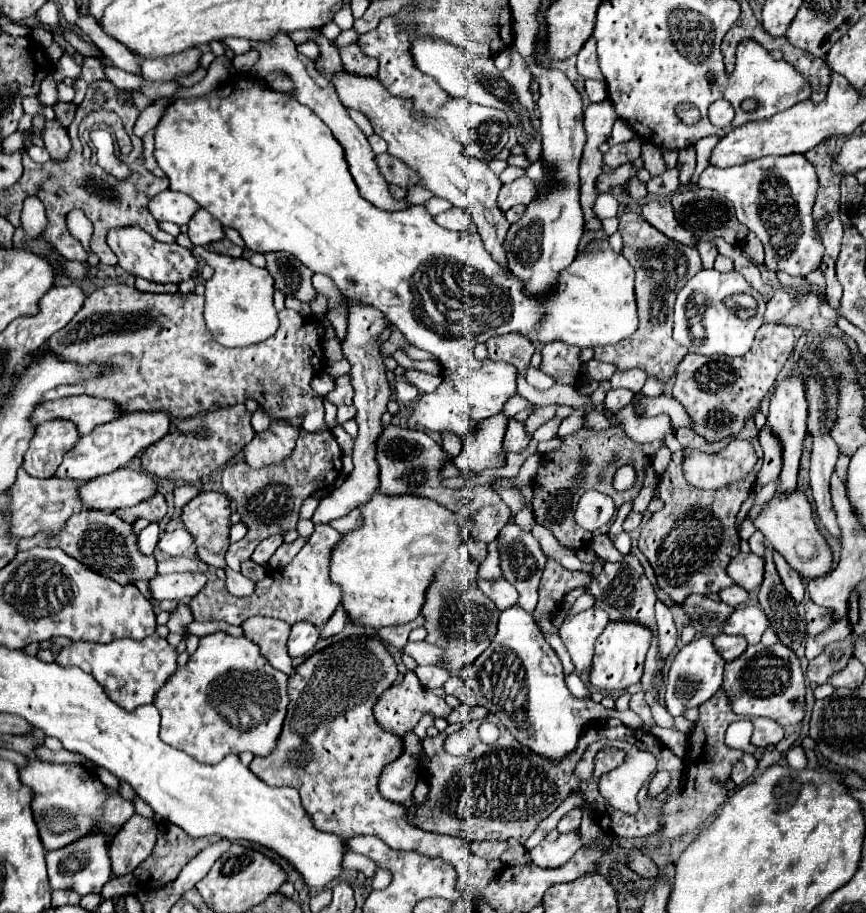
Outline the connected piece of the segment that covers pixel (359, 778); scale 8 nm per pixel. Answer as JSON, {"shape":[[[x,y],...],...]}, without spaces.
{"shape":[[[369,636],[345,638],[345,640],[333,642],[331,646],[327,646],[327,648],[323,648],[323,650],[311,654],[311,656],[309,656],[303,664],[299,664],[299,666],[295,668],[295,672],[289,676],[287,692],[289,692],[291,702],[289,702],[289,712],[287,712],[287,718],[285,718],[285,724],[283,724],[283,732],[281,732],[281,740],[277,742],[277,748],[275,748],[273,754],[269,754],[269,756],[255,756],[253,762],[249,764],[249,768],[251,768],[251,772],[253,772],[257,778],[261,778],[261,780],[263,780],[265,784],[269,784],[269,786],[291,786],[291,788],[295,788],[295,790],[301,794],[301,804],[303,804],[305,812],[309,814],[309,818],[313,820],[313,826],[315,826],[317,830],[337,834],[337,836],[343,838],[343,840],[345,840],[345,838],[351,838],[351,836],[357,836],[357,834],[373,834],[373,836],[381,838],[381,840],[383,840],[389,848],[393,848],[393,850],[415,850],[415,852],[425,854],[425,856],[439,856],[439,858],[443,858],[443,860],[449,860],[449,862],[455,866],[457,878],[461,880],[459,884],[465,886],[465,890],[461,890],[461,892],[467,892],[467,894],[469,894],[467,888],[473,888],[473,890],[479,890],[479,892],[481,892],[481,890],[485,888],[483,884],[489,884],[491,878],[497,874],[499,862],[487,862],[487,864],[485,864],[485,860],[475,858],[475,856],[471,854],[471,850],[469,850],[469,842],[465,842],[463,838],[447,836],[447,834],[437,834],[437,832],[427,832],[427,830],[421,830],[421,828],[413,826],[413,824],[407,820],[405,808],[403,808],[401,804],[393,804],[393,802],[381,798],[381,794],[379,794],[379,790],[377,790],[377,780],[379,780],[381,770],[383,770],[389,762],[393,762],[399,754],[403,754],[403,740],[401,740],[399,736],[393,736],[393,734],[385,732],[385,730],[377,724],[377,720],[373,720],[373,706],[375,706],[377,698],[379,698],[381,692],[385,692],[395,680],[397,680],[397,666],[395,666],[395,662],[393,662],[391,654],[387,652],[387,648],[385,648],[377,638],[369,638]]]}

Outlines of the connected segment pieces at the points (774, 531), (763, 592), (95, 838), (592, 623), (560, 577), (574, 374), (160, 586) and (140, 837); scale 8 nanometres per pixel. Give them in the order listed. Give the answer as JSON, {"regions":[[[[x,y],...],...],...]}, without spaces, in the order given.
{"regions":[[[[793,492],[791,496],[773,496],[763,508],[761,516],[755,520],[757,530],[761,530],[767,542],[781,554],[789,564],[805,578],[819,578],[831,572],[833,552],[829,542],[817,530],[817,524],[811,514],[811,504],[803,492]]],[[[765,544],[765,564],[767,566],[765,566],[765,580],[759,588],[759,604],[765,612],[765,616],[769,618],[773,630],[777,632],[779,642],[785,644],[787,648],[791,648],[793,652],[797,652],[803,644],[803,638],[807,636],[805,620],[797,612],[797,602],[785,590],[777,570],[775,570],[771,552],[773,552],[773,548],[769,544]]],[[[91,834],[81,838],[65,848],[47,852],[47,868],[49,868],[49,884],[53,890],[73,890],[79,896],[101,892],[103,884],[111,876],[111,864],[107,856],[107,842],[101,834]]],[[[589,608],[579,614],[569,614],[561,628],[559,636],[567,646],[575,668],[589,668],[593,658],[593,646],[597,636],[603,632],[609,616],[597,608]]],[[[549,560],[545,566],[541,584],[539,584],[539,600],[533,612],[535,620],[539,621],[543,614],[549,614],[551,618],[557,616],[563,598],[577,586],[589,586],[591,584],[591,574],[577,570],[571,572],[563,568],[559,562]]],[[[561,340],[549,342],[543,346],[543,362],[541,370],[551,374],[559,384],[575,386],[581,380],[581,362],[579,362],[581,348],[569,346]]],[[[175,572],[149,582],[153,600],[189,600],[207,584],[205,572]]],[[[135,814],[129,818],[119,834],[111,842],[111,864],[113,864],[113,876],[125,876],[137,868],[155,848],[157,840],[157,824],[149,818],[143,818]]]]}

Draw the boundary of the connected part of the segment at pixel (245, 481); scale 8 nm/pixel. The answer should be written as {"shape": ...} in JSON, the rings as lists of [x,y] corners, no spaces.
{"shape":[[[301,430],[295,450],[281,464],[251,468],[245,460],[237,460],[237,458],[229,460],[221,472],[223,492],[235,502],[237,512],[241,514],[241,522],[247,526],[247,536],[229,546],[227,552],[229,568],[239,570],[239,564],[249,560],[255,546],[261,540],[269,538],[271,534],[283,536],[285,532],[295,530],[303,502],[317,490],[335,484],[337,472],[341,468],[341,456],[343,452],[331,432],[311,434]]]}

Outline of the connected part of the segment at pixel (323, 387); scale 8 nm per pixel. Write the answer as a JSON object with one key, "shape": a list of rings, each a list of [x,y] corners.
{"shape":[[[317,374],[313,378],[313,388],[319,392],[319,396],[327,396],[335,390],[335,380],[329,374]]]}

